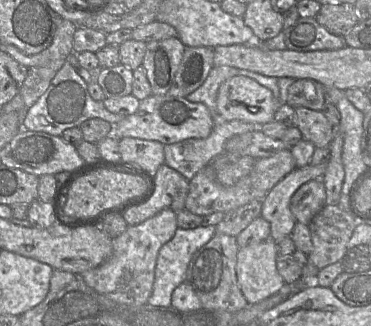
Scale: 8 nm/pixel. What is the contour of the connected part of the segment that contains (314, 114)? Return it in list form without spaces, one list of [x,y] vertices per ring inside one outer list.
[[[295,107],[296,125],[302,139],[314,144],[316,148],[329,147],[335,137],[335,129],[320,111],[305,107]]]

